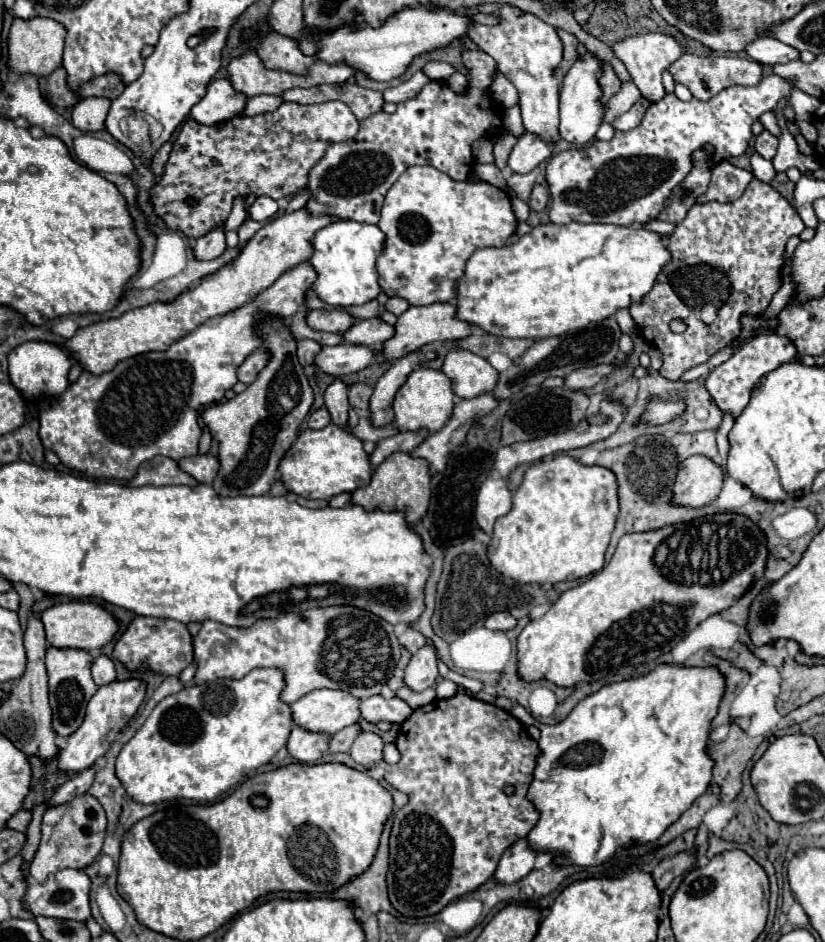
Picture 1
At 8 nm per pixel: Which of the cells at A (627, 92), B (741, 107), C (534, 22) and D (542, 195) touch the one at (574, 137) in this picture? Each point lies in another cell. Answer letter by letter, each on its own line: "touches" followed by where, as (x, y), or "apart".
A: touches (604, 113)
B: touches (587, 144)
C: touches (559, 108)
D: apart

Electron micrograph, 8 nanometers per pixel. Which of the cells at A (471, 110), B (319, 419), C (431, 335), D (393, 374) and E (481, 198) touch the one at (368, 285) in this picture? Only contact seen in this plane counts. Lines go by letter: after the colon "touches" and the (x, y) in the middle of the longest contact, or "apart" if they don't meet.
A: touches (356, 220)
B: apart
C: apart
D: apart
E: touches (378, 256)

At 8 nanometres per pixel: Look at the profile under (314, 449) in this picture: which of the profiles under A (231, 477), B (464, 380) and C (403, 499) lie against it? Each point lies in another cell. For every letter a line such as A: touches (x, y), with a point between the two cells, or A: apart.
A: touches (284, 455)
B: apart
C: touches (366, 483)

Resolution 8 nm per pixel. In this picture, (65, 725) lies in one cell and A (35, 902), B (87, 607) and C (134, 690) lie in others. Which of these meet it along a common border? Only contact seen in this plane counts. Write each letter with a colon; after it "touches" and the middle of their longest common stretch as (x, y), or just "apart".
A: apart
B: touches (71, 647)
C: touches (85, 710)

